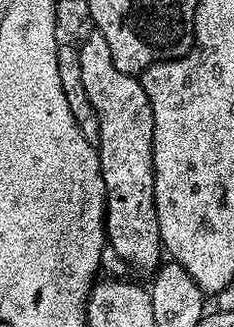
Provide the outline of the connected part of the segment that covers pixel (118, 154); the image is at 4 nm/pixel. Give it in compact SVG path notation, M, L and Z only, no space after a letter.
M91 30L88 35L81 37L77 50L80 54L80 71L84 82L84 91L88 93L88 102L92 102L92 110L96 110L96 118L100 122L100 138L96 147L98 150L98 170L104 178L104 186L106 187L106 234L109 247L112 249L112 252L114 248L115 254L124 263L131 264L134 268L157 269L163 263L164 249L162 247L162 239L160 238L160 226L156 218L156 206L154 205L154 115L152 114L150 99L148 94L144 94L142 81L138 76L129 76L120 70L116 70L116 66L112 62L112 50L108 46L108 42L104 42L104 34Z

